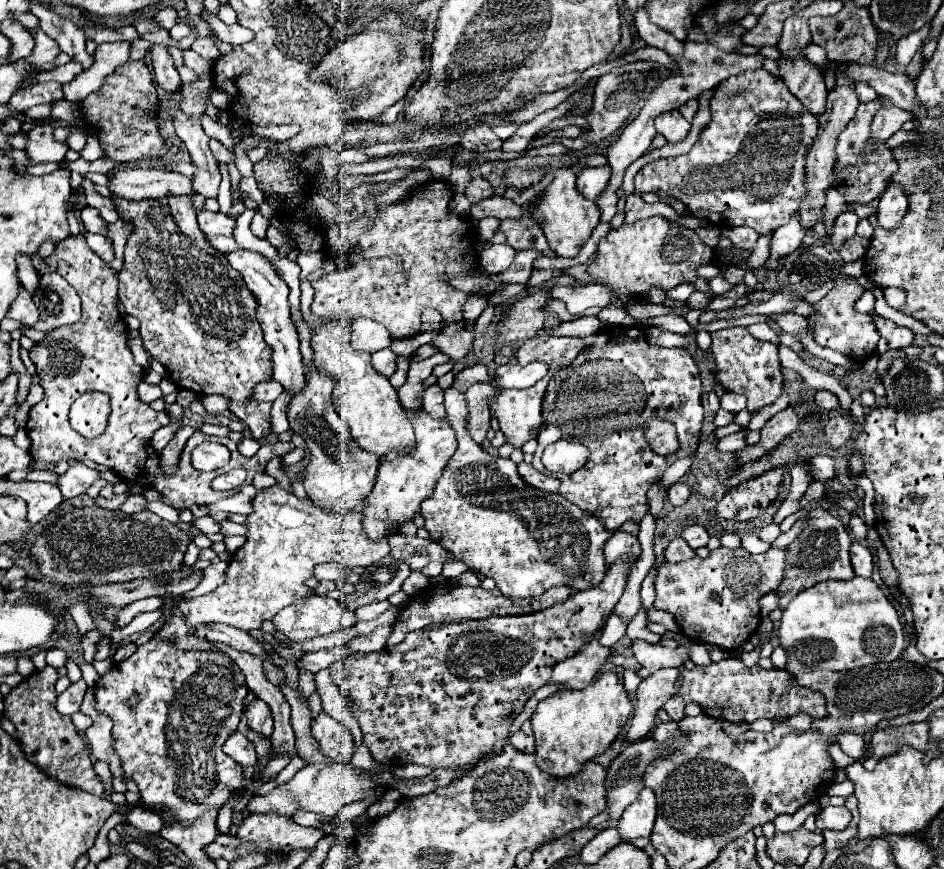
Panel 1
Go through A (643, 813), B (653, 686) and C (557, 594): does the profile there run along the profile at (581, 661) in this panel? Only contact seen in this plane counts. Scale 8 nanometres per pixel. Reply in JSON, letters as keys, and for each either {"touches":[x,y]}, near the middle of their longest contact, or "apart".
{"A":"apart","B":"apart","C":"apart"}

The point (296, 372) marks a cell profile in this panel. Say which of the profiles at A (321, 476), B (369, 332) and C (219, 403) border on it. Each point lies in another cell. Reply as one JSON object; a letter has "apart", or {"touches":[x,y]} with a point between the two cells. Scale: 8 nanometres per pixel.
{"A":{"touches":[303,387]},"B":"apart","C":"apart"}

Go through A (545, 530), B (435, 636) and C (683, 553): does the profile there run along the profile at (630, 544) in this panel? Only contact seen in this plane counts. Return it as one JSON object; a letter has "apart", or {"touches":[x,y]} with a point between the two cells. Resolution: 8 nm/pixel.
{"A":{"touches":[603,549]},"B":{"touches":[620,556]},"C":"apart"}

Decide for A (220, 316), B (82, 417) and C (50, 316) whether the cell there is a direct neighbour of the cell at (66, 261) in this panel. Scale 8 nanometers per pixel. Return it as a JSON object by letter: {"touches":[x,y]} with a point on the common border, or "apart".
{"A":{"touches":[117,288]},"B":{"touches":[108,416]},"C":{"touches":[80,303]}}

